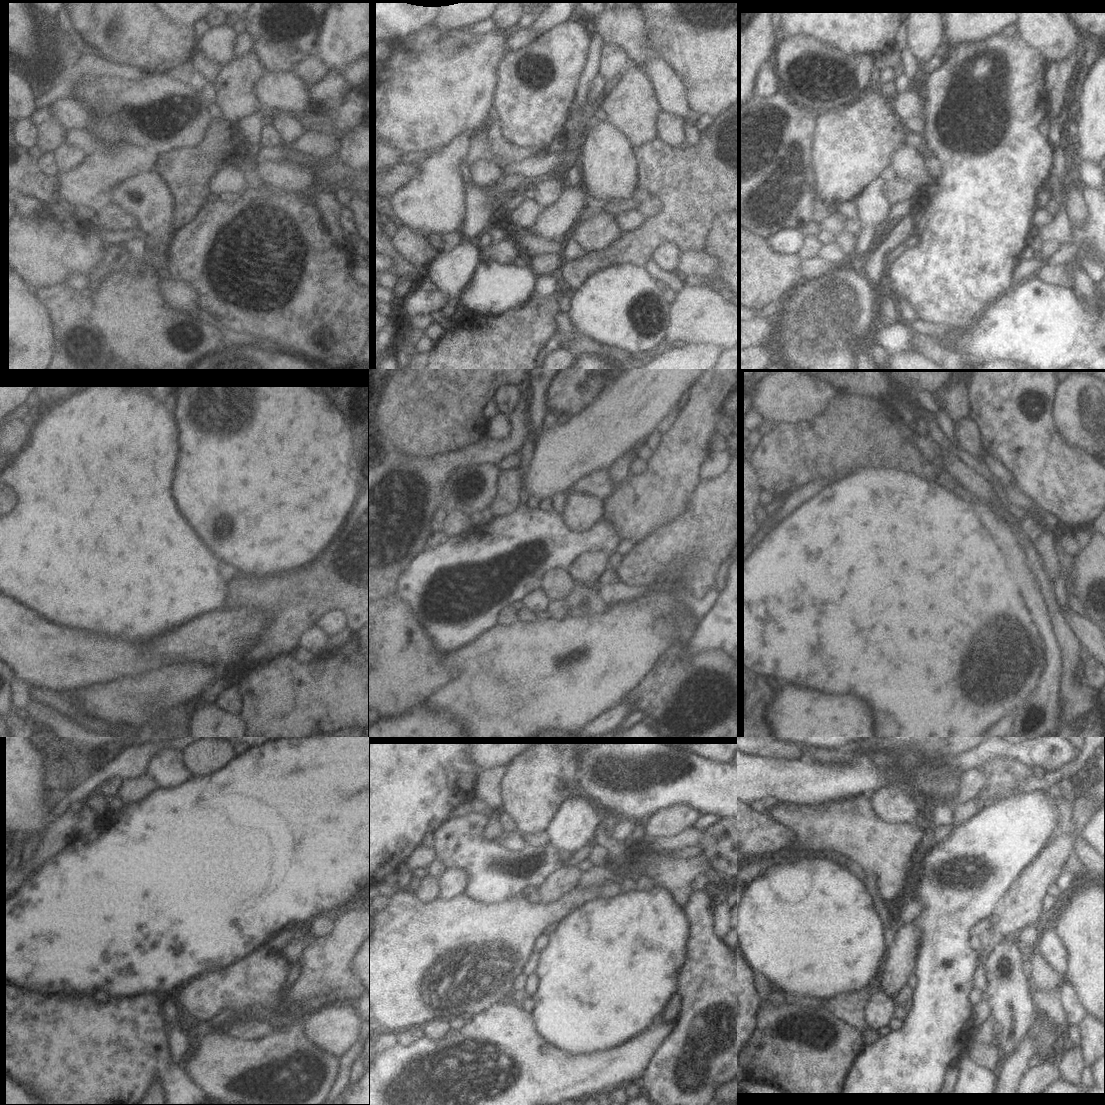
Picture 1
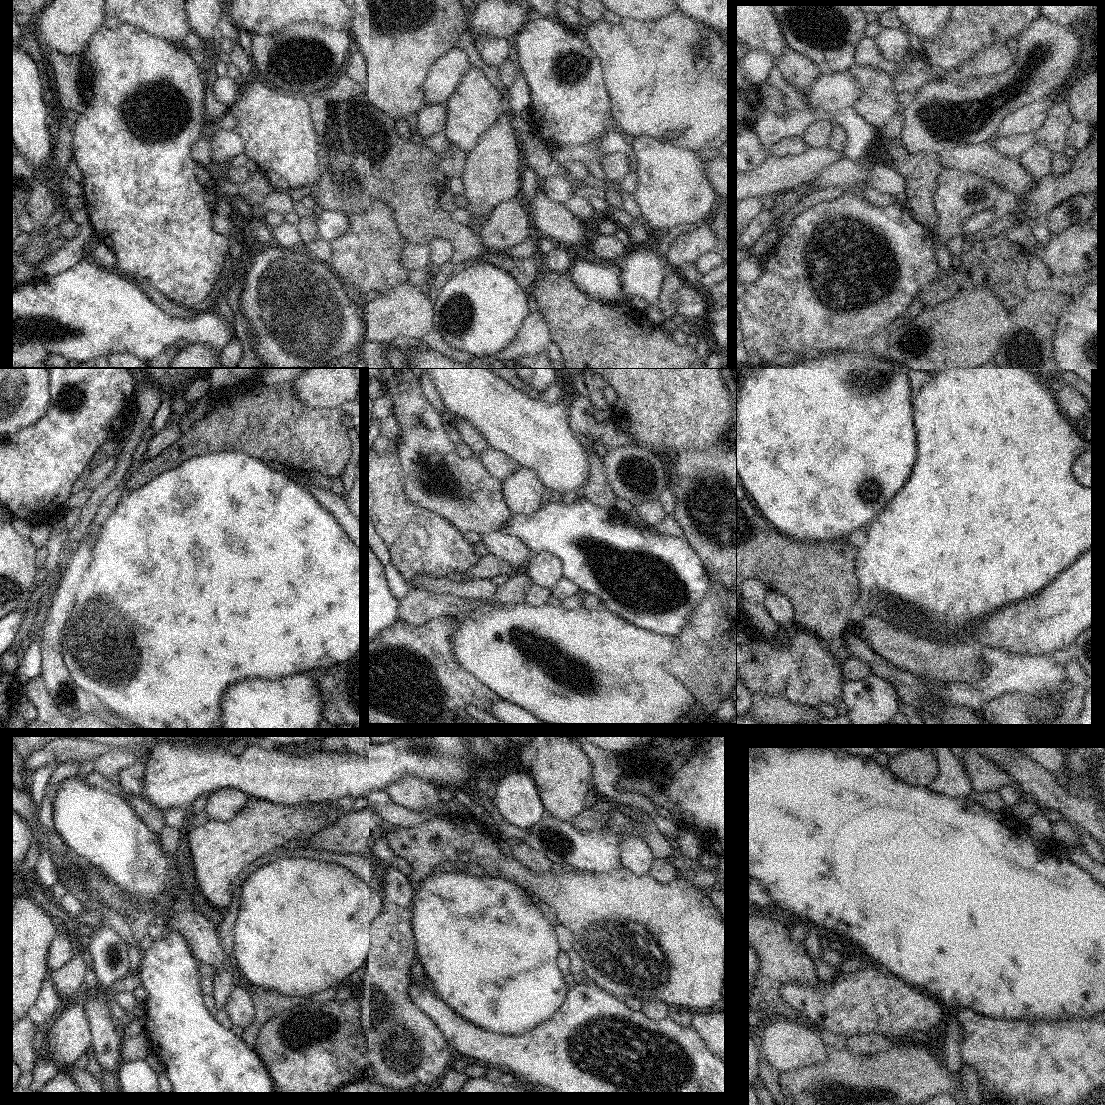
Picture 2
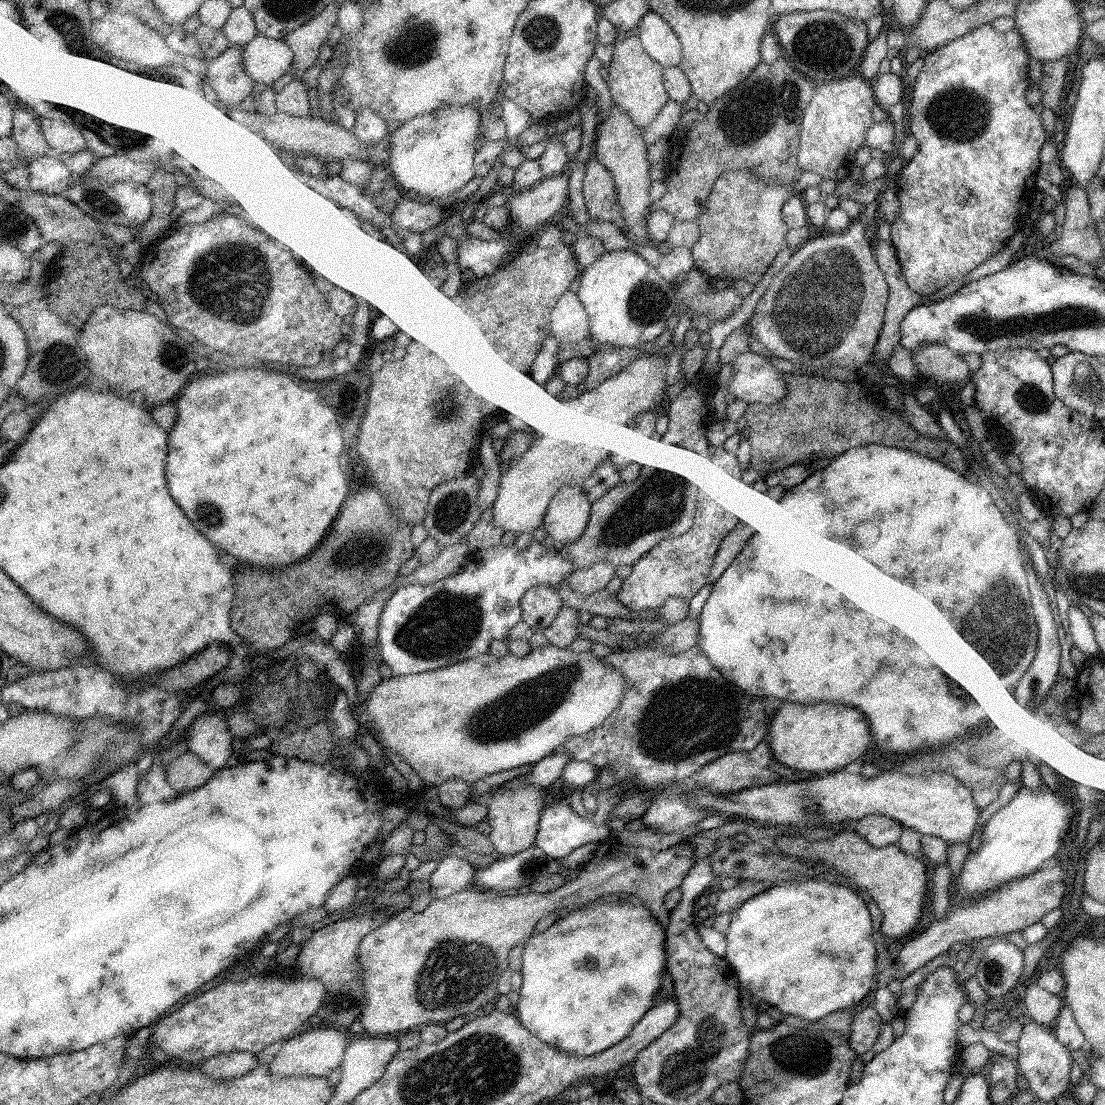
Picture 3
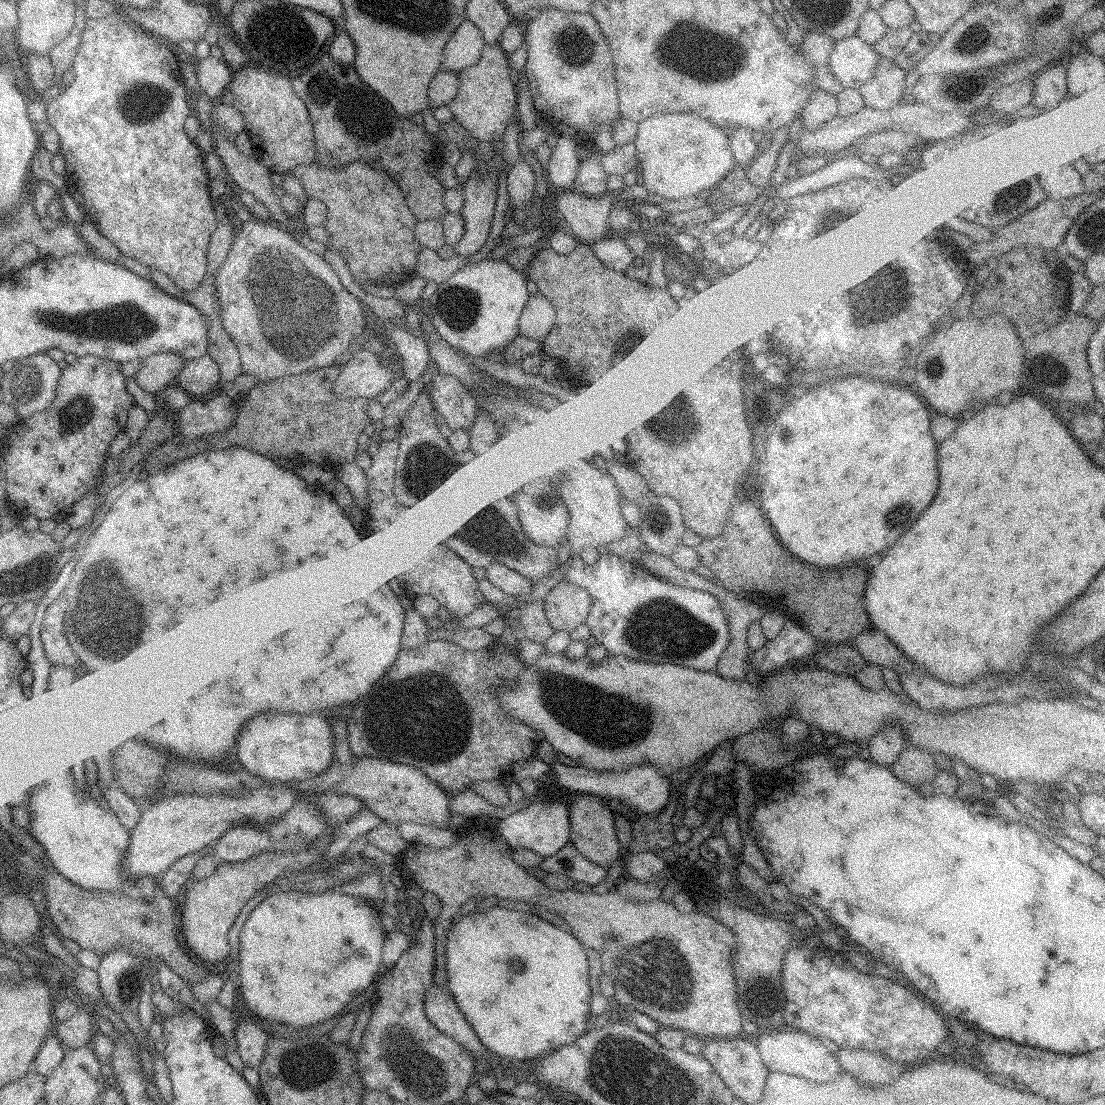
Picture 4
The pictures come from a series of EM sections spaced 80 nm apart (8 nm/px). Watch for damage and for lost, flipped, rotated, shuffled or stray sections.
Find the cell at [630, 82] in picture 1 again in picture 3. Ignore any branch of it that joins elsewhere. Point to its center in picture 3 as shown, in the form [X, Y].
[635, 84]

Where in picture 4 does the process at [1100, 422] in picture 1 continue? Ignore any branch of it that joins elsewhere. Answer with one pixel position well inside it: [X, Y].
[30, 388]

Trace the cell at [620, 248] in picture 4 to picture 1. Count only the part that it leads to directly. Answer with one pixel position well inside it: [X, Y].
[452, 271]

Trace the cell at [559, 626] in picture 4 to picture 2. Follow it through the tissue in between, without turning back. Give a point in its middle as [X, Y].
[544, 569]

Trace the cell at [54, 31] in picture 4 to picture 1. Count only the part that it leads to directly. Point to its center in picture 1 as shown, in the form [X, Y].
[1040, 22]

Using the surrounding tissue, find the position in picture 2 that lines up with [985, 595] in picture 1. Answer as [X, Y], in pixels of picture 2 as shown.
[116, 582]

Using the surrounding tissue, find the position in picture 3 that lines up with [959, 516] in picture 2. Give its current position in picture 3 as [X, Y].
[125, 538]

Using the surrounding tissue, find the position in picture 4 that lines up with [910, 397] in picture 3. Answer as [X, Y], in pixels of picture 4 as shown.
[197, 401]

